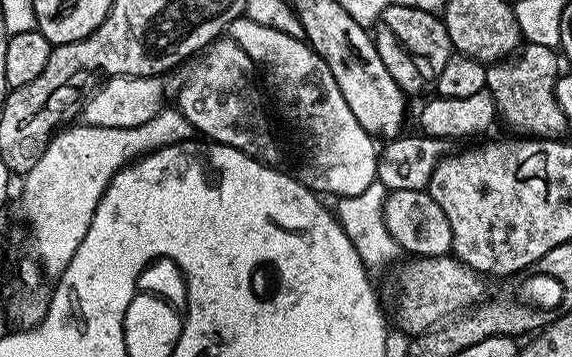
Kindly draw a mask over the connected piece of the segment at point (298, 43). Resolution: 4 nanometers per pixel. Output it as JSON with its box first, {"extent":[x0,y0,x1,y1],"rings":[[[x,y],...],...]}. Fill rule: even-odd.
{"extent":[228,18,380,196],"rings":[[[250,18],[228,24],[228,35],[248,53],[257,70],[266,74],[275,101],[286,110],[288,118],[294,119],[303,141],[310,143],[304,174],[306,186],[323,196],[364,193],[377,180],[380,147],[373,135],[359,127],[356,116],[348,109],[348,101],[344,101],[344,93],[336,87],[336,77],[326,70],[324,57],[311,51],[305,38],[264,25],[261,18]]]}

